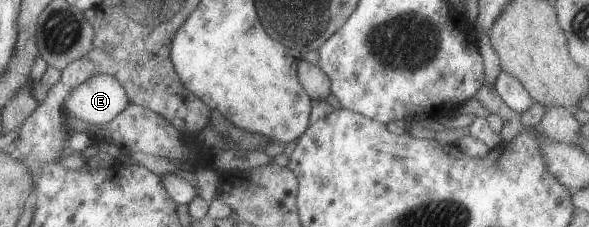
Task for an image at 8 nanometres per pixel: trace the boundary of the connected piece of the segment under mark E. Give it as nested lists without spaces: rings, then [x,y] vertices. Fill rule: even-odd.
[[[95,75],[81,83],[62,107],[63,115],[94,125],[117,118],[131,102],[120,80],[113,75]]]

